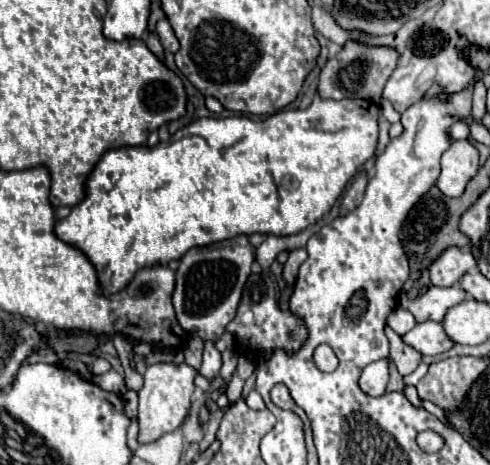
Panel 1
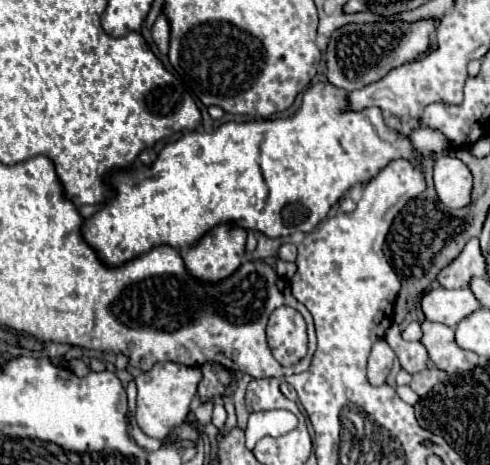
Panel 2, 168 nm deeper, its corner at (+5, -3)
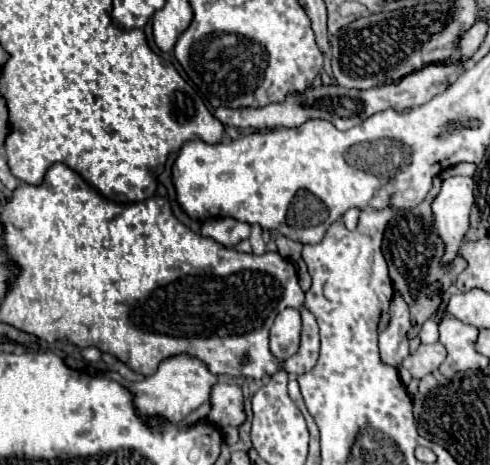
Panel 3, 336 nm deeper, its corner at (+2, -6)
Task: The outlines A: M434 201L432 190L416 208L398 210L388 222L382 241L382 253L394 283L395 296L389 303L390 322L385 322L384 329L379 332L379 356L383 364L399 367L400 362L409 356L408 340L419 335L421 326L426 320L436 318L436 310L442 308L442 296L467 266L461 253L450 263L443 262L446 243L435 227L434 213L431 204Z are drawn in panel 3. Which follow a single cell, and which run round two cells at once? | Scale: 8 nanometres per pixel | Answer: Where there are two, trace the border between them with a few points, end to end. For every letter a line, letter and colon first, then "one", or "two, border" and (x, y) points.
A: two, border (396, 291), (408, 306), (410, 327), (406, 335), (409, 338)

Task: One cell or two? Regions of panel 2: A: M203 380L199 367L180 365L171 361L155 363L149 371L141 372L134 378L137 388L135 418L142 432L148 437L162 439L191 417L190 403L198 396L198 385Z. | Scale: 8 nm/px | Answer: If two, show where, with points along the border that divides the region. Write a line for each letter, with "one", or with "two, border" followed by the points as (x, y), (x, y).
A: one

